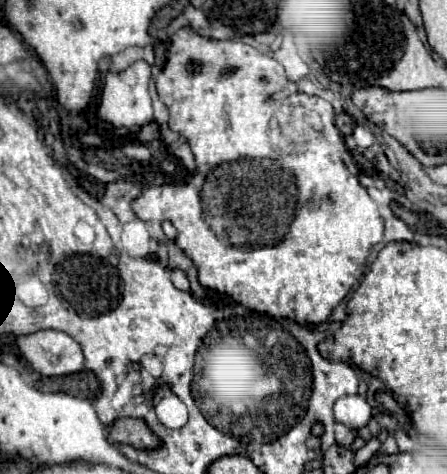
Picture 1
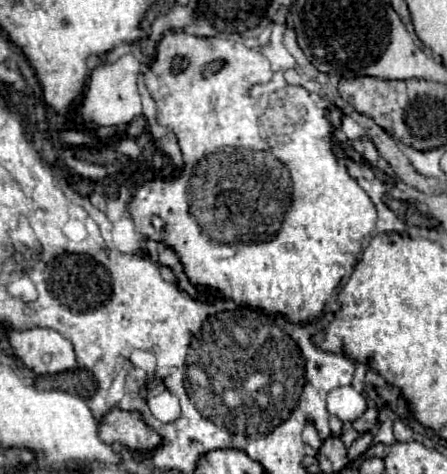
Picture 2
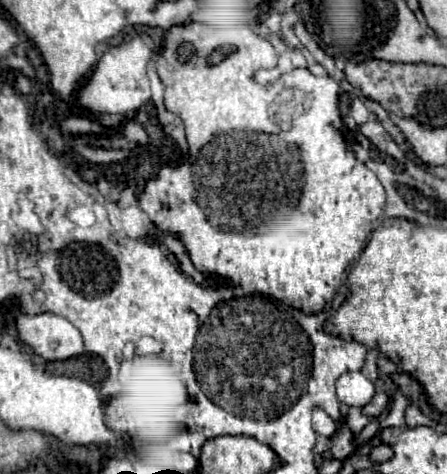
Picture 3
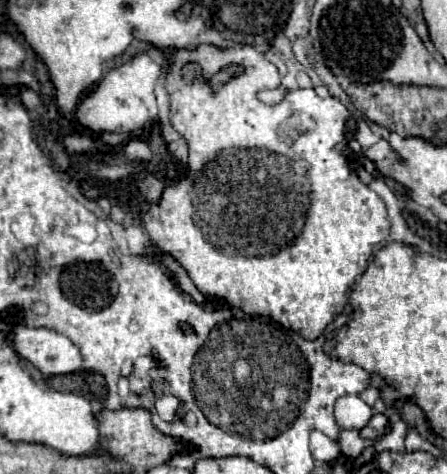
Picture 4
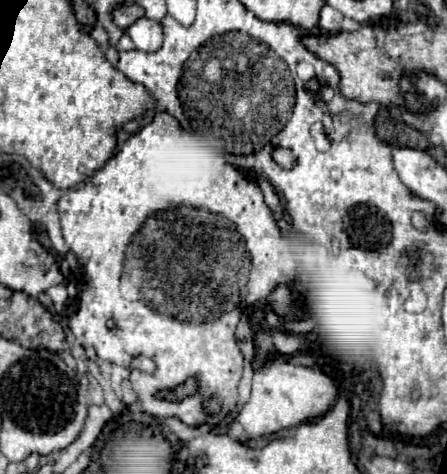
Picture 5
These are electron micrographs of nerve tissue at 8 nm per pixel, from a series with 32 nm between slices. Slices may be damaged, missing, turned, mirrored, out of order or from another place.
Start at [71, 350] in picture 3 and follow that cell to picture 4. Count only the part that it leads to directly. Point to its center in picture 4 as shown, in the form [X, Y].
[51, 352]

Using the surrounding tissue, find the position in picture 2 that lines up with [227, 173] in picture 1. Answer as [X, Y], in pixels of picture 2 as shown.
[216, 167]

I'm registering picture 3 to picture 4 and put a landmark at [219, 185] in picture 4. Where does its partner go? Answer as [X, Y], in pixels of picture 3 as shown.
[216, 165]

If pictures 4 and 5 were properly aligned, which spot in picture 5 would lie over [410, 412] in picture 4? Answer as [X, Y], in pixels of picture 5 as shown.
[90, 19]

